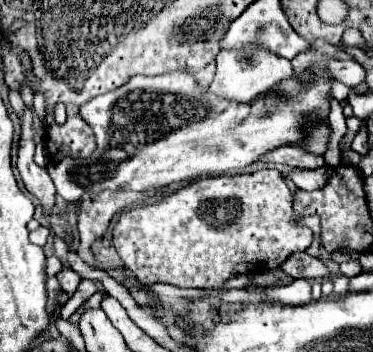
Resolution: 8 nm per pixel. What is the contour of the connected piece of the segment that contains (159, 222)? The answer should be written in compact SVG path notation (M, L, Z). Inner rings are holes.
M263 168L263 170L257 170L257 172L249 172L249 174L233 174L233 176L207 176L207 178L199 178L179 190L175 190L173 194L169 194L167 198L163 198L161 202L155 202L155 204L145 204L145 206L137 206L137 208L131 208L127 212L123 212L113 228L113 244L117 248L117 254L121 256L125 268L133 270L133 274L147 286L155 284L155 282L163 282L163 284L173 284L173 286L179 286L179 288L221 288L225 284L227 278L231 278L233 274L255 274L255 272L261 272L261 270L275 270L279 268L291 254L295 252L305 252L311 242L313 242L313 232L305 226L299 226L297 224L297 214L293 210L293 194L287 186L287 180L281 178L281 172L279 170L273 170L273 168Z

